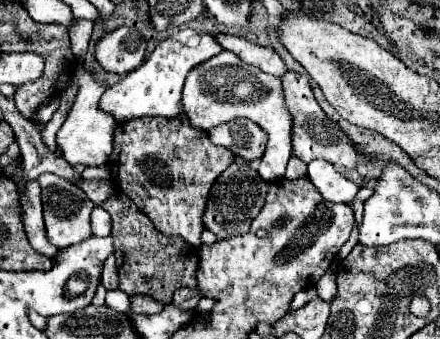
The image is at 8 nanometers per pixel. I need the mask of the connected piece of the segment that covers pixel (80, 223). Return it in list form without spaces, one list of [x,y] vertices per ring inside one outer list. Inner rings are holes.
[[[43,173],[39,175],[37,181],[41,183],[43,189],[43,219],[45,219],[45,233],[49,243],[59,249],[65,249],[91,237],[89,215],[95,205],[87,199],[87,195],[67,179],[61,179],[53,173]]]

